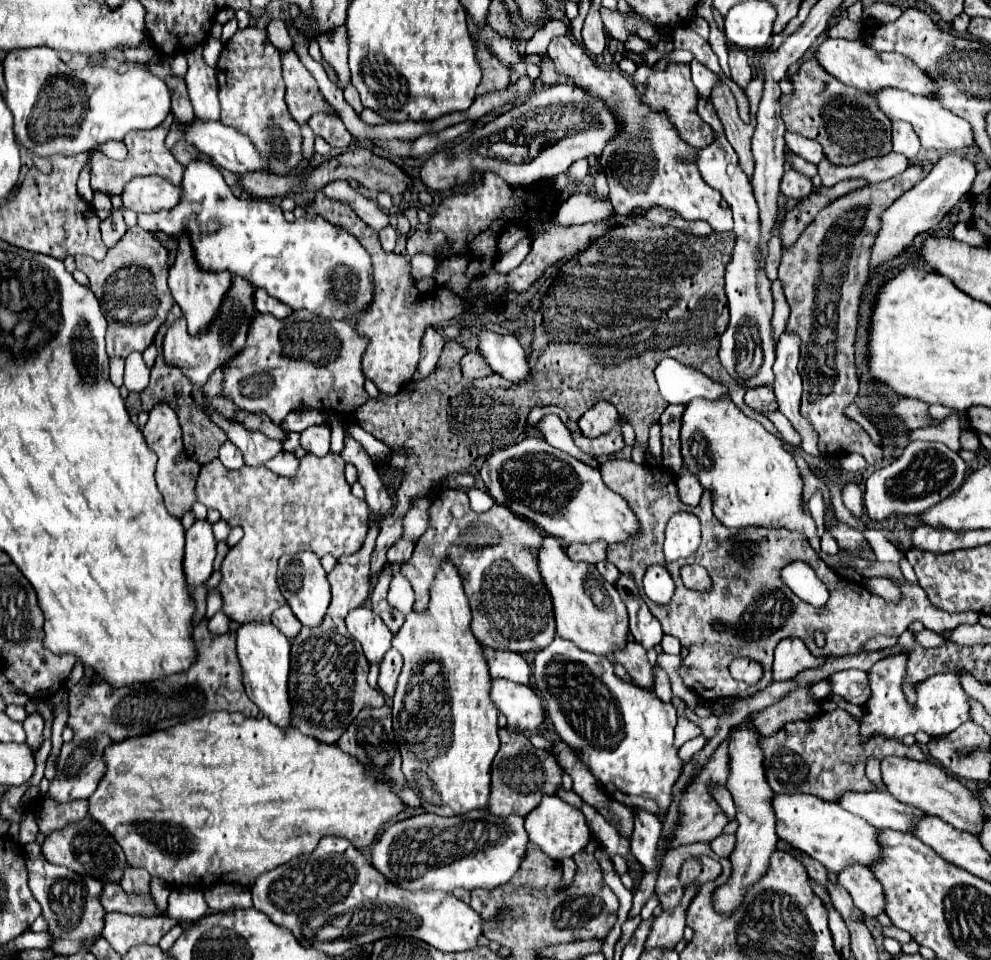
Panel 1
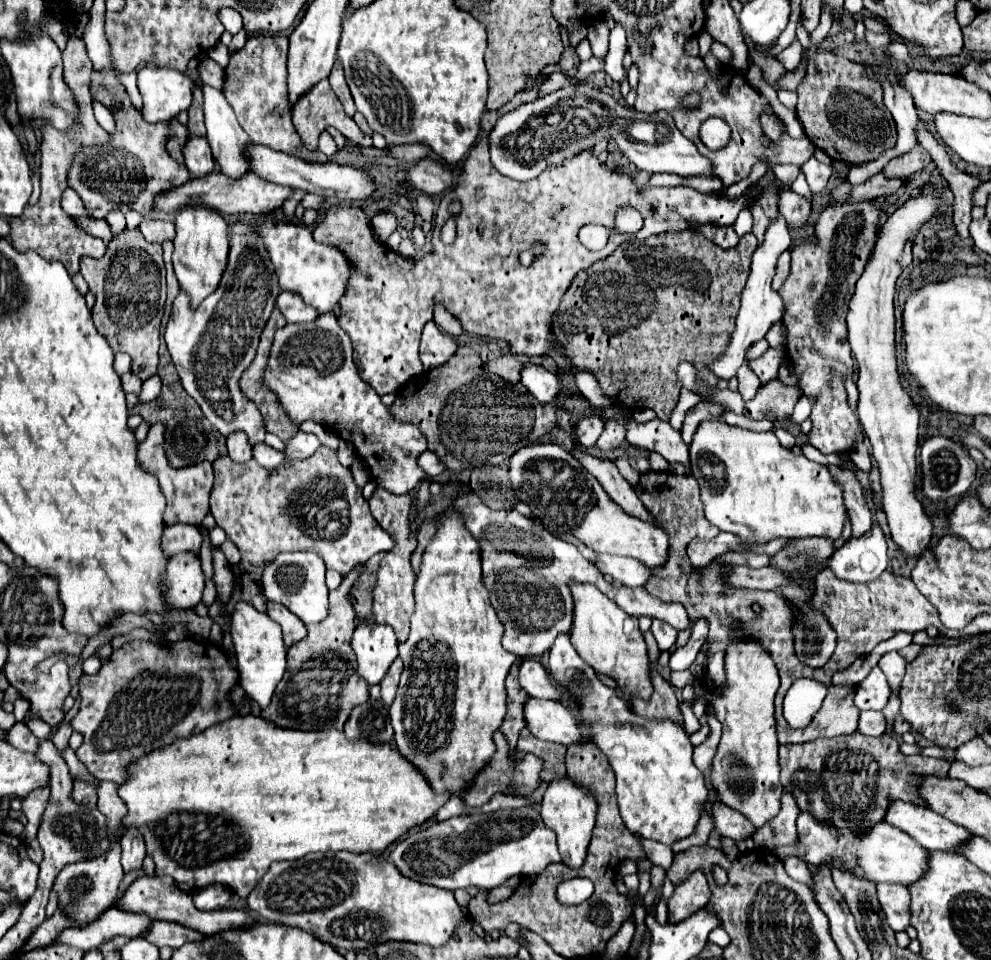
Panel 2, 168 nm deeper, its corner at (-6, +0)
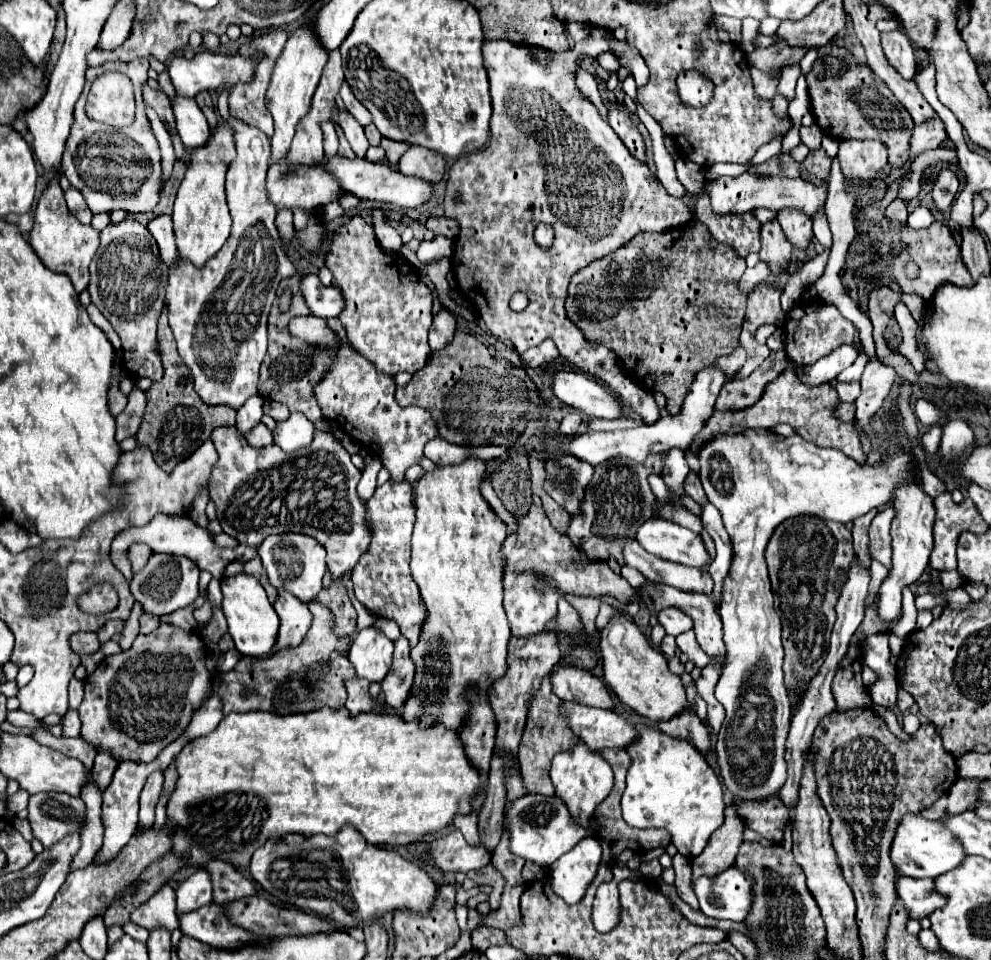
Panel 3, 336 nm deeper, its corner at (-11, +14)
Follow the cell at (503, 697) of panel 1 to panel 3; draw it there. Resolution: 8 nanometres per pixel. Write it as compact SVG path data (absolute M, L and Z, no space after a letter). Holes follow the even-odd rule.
M563 702L561 714L569 718L575 736L585 740L593 750L601 748L629 748L637 742L639 734L621 716L611 710L589 708L575 702Z

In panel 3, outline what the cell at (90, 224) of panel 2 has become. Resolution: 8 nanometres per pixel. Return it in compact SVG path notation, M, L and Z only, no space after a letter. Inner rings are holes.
M71 186L69 190L65 190L65 200L67 200L69 212L71 212L81 224L89 224L89 222L91 222L93 214L87 210L87 204L85 204L83 196L81 196L73 186Z

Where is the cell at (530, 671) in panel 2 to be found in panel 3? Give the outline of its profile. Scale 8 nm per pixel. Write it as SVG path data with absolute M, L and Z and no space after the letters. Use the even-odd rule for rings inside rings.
M569 666L559 668L551 676L551 686L553 686L553 694L557 694L561 700L613 710L613 700L605 688L605 682L595 678L587 670L569 668Z

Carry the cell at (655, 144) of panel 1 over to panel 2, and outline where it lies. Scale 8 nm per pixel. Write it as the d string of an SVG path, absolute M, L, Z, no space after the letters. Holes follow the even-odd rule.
M744 208L744 210L738 214L738 218L736 218L736 222L734 222L732 226L734 226L734 232L736 232L738 236L748 234L748 232L752 230L752 214Z

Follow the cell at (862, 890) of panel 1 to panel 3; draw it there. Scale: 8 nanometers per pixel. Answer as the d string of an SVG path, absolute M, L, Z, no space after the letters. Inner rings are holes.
M899 878L897 880L897 894L903 904L909 908L911 918L921 920L933 914L937 908L945 904L945 898L935 890L933 878Z

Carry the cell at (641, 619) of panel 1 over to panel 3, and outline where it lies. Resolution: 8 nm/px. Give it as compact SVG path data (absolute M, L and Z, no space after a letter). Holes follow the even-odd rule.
M665 608L659 612L659 624L665 628L667 634L679 636L693 628L693 620L679 608Z

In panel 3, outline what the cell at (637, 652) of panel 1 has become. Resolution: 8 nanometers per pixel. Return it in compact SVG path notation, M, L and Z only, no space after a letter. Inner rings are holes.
M693 710L679 714L677 718L671 718L669 722L659 722L657 724L659 730L663 730L667 736L671 738L679 738L679 740L687 740L689 744L693 744L701 754L709 754L713 750L711 744L711 734L709 730L701 724L701 720L697 718L697 714Z

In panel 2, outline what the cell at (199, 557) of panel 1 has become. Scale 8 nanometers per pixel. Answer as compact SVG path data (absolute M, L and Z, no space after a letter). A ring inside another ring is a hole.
M180 552L172 556L164 576L164 598L168 606L176 610L194 608L202 600L204 580L202 562L196 552Z

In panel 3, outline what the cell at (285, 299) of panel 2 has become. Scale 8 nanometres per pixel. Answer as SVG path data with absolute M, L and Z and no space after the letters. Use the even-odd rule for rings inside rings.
M307 274L301 282L305 290L305 302L313 316L337 318L345 310L345 298L339 288L323 286L315 274Z

